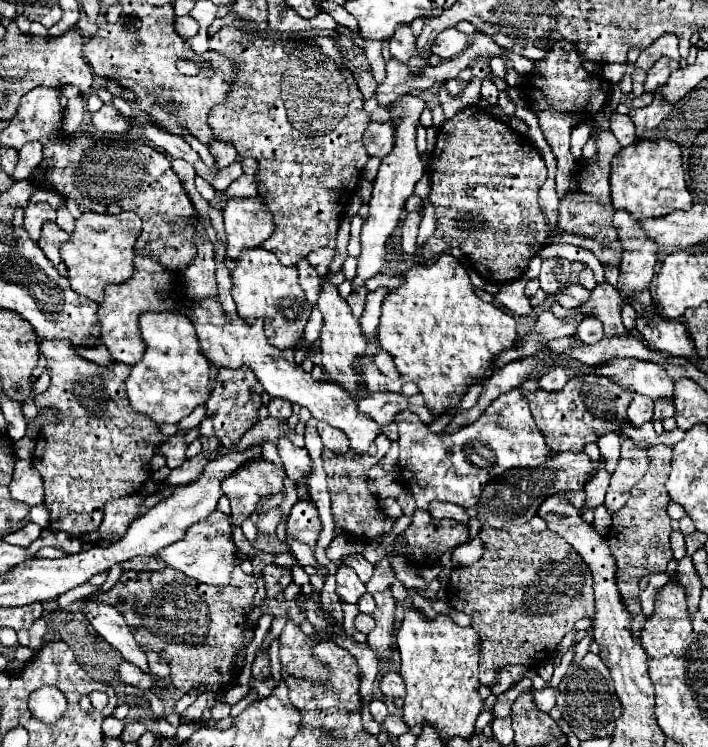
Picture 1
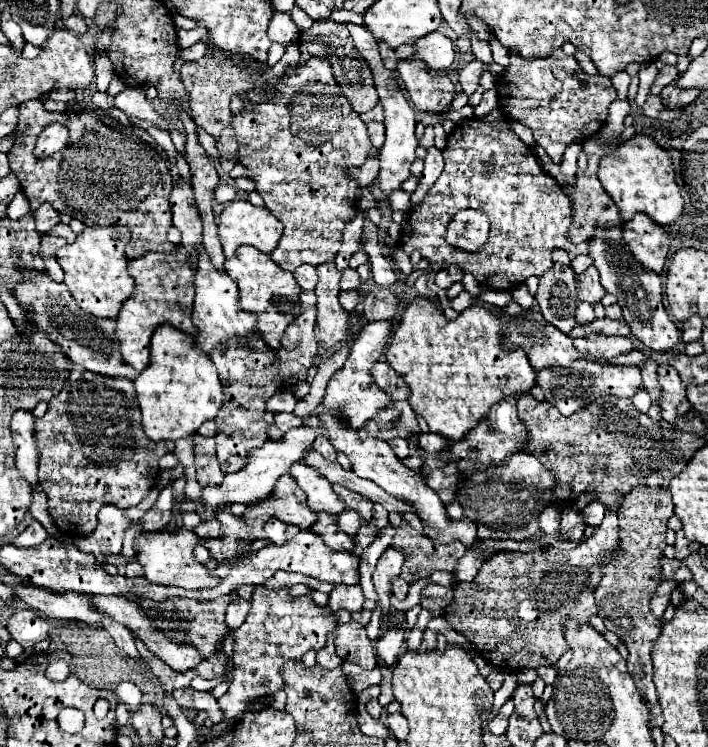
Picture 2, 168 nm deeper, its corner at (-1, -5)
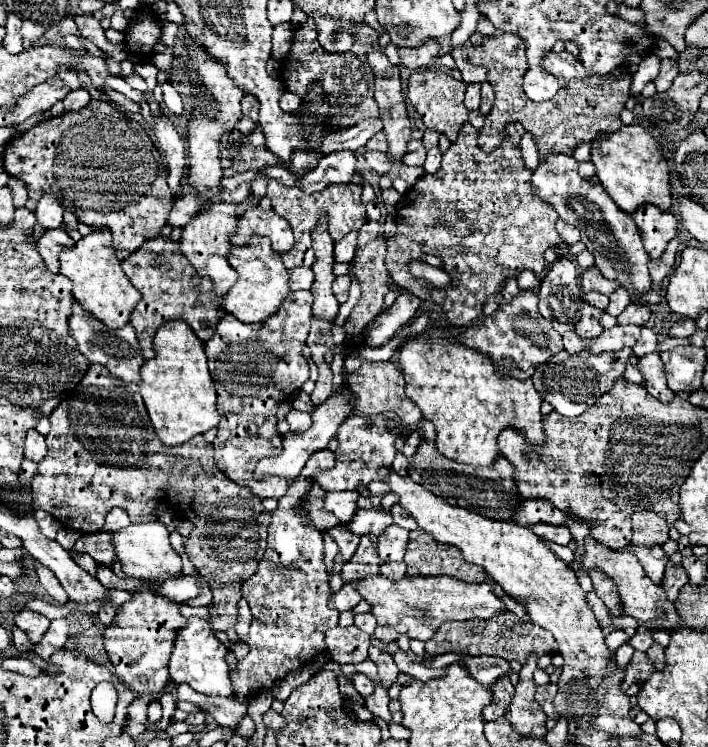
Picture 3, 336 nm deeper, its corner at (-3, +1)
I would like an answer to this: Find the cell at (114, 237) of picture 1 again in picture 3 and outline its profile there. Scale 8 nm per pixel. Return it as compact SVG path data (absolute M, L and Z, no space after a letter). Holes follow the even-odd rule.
M93 229L73 247L63 249L59 253L59 265L61 265L61 273L73 281L73 297L85 307L85 311L95 315L111 329L123 327L129 321L129 315L139 303L141 293L125 277L121 269L121 261L115 257L113 235L109 233L109 229Z

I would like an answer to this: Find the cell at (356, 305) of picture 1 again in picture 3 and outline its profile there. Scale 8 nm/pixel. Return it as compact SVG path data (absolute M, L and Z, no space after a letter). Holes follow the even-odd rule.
M341 275L333 281L333 293L337 297L339 303L345 303L347 301L347 295L349 295L349 285L351 285L351 279L349 275Z

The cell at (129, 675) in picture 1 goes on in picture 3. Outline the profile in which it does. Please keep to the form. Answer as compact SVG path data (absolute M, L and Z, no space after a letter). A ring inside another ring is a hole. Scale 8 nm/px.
M182 683L177 685L176 695L179 701L192 702L201 707L203 713L207 713L215 723L225 727L237 727L241 717L247 713L247 703L239 703L229 697L205 697L189 685Z

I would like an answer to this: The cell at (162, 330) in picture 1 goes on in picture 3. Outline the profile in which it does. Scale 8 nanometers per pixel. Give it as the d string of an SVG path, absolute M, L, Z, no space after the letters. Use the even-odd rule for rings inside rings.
M185 321L163 323L153 339L153 351L155 351L155 357L141 367L139 389L141 389L141 397L145 401L145 407L147 407L147 413L151 417L151 423L155 427L157 437L165 445L179 445L179 443L189 441L193 435L205 433L207 429L215 427L219 423L219 413L215 407L217 391L215 391L215 383L213 383L209 367L207 367L205 347L203 347L201 339L197 339L193 329Z

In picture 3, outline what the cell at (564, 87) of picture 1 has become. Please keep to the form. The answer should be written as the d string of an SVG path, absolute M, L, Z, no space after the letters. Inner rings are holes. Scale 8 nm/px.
M495 31L493 37L485 37L481 49L469 47L467 59L473 65L483 65L489 69L487 81L495 91L495 105L491 107L491 113L487 115L487 121L479 131L479 145L483 151L485 149L489 151L501 145L505 135L503 133L505 123L521 123L527 131L531 131L541 155L547 155L547 153L571 155L581 141L593 141L599 133L617 131L623 125L619 119L619 113L625 107L625 101L629 99L629 87L631 87L629 75L621 79L597 77L597 75L587 77L581 61L575 59L569 51L563 51L563 53L549 51L541 61L541 67L557 77L559 91L553 99L535 103L525 95L521 85L522 78L529 68L521 37L513 33Z

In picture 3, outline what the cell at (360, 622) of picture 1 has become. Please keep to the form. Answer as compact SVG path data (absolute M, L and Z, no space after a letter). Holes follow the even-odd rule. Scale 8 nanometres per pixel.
M333 627L329 629L327 637L327 651L333 657L333 661L345 665L345 663L361 663L367 659L367 651L371 647L371 637L361 631L359 627Z

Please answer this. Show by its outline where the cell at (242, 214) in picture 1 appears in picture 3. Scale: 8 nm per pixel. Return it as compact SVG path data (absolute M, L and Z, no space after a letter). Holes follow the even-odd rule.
M259 205L249 207L243 215L237 217L237 233L233 235L233 245L245 245L251 235L269 237L271 247L277 253L289 251L293 247L291 225L275 211L263 211Z

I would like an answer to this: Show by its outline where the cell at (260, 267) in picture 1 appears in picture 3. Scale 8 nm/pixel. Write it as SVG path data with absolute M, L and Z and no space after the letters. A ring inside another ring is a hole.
M253 235L247 245L231 247L229 263L239 273L239 277L237 283L225 295L223 307L245 323L259 323L265 321L265 317L277 313L285 297L291 293L291 289L289 289L289 271L285 269L279 253L271 249L269 239Z

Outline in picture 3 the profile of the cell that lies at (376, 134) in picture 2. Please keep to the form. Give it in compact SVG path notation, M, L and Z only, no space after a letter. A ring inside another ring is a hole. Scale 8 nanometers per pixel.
M379 131L377 135L373 135L371 141L369 141L365 147L369 147L371 151L387 151L387 137L385 137L385 131Z

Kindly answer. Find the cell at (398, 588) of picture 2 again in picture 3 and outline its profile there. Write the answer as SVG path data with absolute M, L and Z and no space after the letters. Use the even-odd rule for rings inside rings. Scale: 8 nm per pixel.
M399 561L399 563L383 563L381 565L381 575L389 577L393 581L399 581L405 575L405 563L403 561Z

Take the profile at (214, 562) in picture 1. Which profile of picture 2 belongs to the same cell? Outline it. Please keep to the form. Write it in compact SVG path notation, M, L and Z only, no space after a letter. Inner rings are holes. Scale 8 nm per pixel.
M163 529L163 531L147 531L141 533L135 539L135 557L137 563L143 567L145 579L155 585L171 585L171 587L183 587L183 589L203 589L203 587L215 587L219 581L209 575L209 571L199 565L193 559L193 547L201 539L189 531L189 529Z

